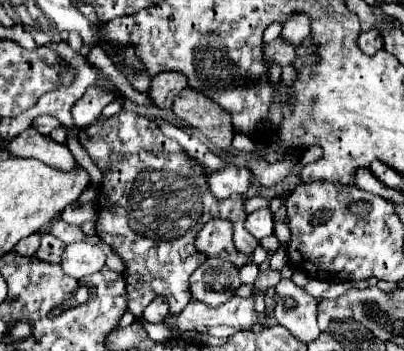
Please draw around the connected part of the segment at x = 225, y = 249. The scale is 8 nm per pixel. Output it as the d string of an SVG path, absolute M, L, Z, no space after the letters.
M211 219L205 223L205 227L197 233L197 251L205 253L205 257L221 257L229 263L233 263L237 269L241 269L249 257L241 255L233 247L233 225L229 225L225 219Z

